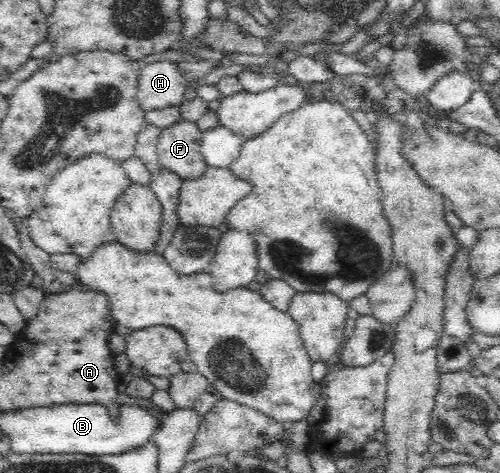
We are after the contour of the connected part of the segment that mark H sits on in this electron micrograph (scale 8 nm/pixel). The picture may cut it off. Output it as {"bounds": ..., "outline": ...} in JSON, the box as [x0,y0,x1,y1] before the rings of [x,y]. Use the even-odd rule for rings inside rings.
{"bounds":[137,61,192,112],"outline":[[[156,61],[142,64],[137,100],[145,112],[180,105],[186,87],[192,82],[186,80],[174,62]]]}

